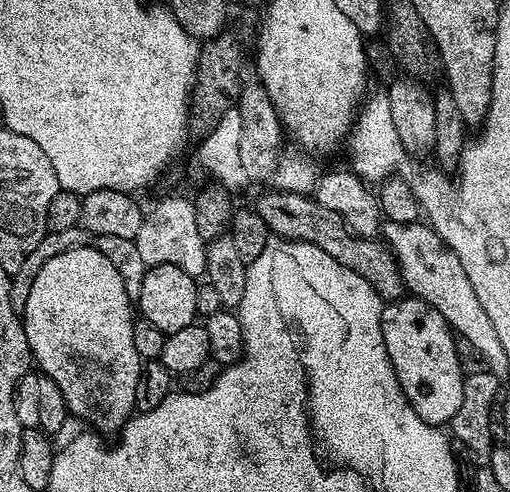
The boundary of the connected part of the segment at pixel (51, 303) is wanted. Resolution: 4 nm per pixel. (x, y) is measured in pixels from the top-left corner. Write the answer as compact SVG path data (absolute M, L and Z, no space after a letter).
M73 244L65 252L53 256L53 260L45 263L41 272L37 272L21 312L23 331L34 365L39 365L38 369L53 379L57 388L61 388L68 411L74 417L76 414L81 421L88 422L92 431L103 436L122 431L136 413L137 380L145 362L133 344L136 319L131 318L131 310L133 314L133 300L129 292L125 292L125 280L121 280L121 272L113 268L109 256L90 244Z

